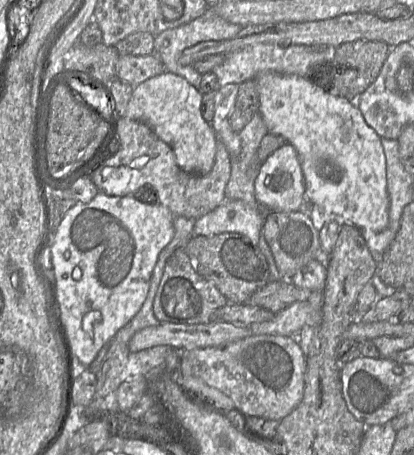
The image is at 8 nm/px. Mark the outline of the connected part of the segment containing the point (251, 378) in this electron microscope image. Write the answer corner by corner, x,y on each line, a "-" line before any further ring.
256,335
217,347
181,351
180,372
202,379
227,395
246,417
276,421
289,415
301,402
305,389
306,356
295,337

